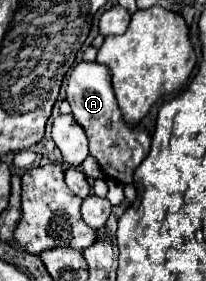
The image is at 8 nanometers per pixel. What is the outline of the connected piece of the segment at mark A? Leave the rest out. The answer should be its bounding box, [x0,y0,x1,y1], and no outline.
[66,62,150,184]

